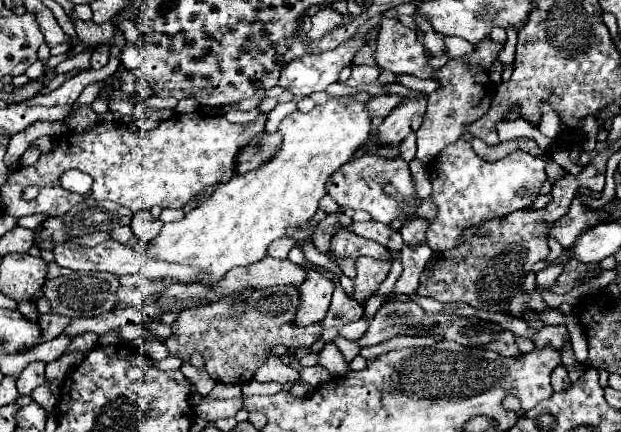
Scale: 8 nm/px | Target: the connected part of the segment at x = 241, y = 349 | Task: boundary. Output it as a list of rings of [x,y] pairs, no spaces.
[[[273,286],[267,288],[265,294],[263,290],[247,290],[205,306],[181,310],[177,320],[171,324],[173,334],[167,338],[165,346],[171,354],[179,354],[185,362],[189,362],[189,354],[193,350],[201,352],[205,358],[205,370],[215,382],[243,384],[253,378],[255,370],[263,364],[273,346],[285,344],[289,350],[297,350],[309,348],[321,338],[321,322],[311,326],[295,324],[299,296],[297,286]]]

